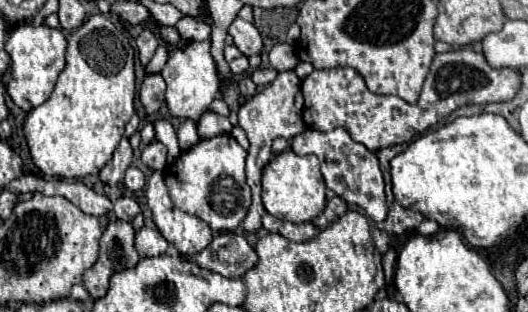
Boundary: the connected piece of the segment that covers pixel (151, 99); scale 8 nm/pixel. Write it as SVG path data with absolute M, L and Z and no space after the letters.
M161 74L145 76L145 82L139 92L139 100L141 100L147 116L153 116L161 108L163 100L165 100L165 82L163 82Z

